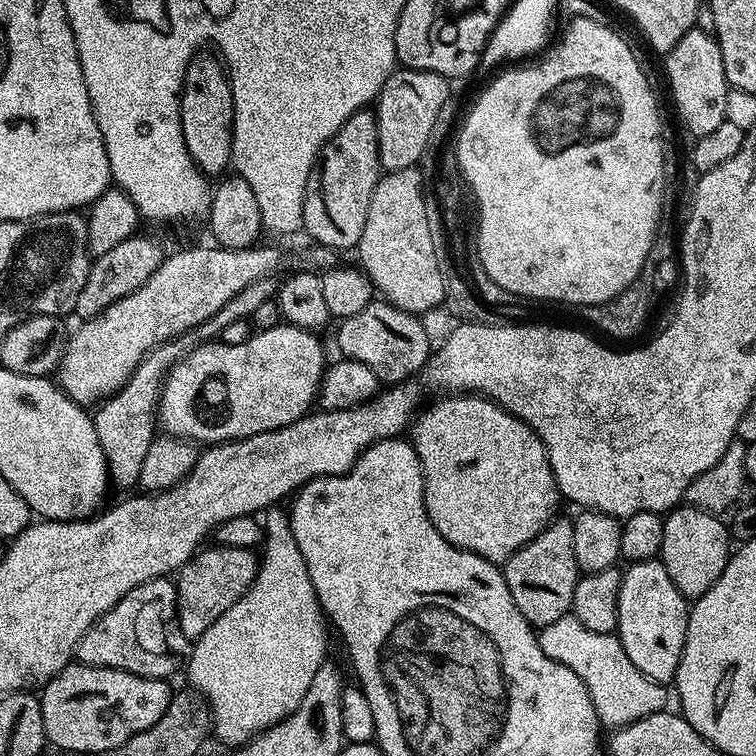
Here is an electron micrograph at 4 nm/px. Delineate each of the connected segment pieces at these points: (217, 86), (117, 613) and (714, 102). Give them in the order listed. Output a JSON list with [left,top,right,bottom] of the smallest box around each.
[[180,55,234,178],[75,578,176,680],[664,26,730,138]]

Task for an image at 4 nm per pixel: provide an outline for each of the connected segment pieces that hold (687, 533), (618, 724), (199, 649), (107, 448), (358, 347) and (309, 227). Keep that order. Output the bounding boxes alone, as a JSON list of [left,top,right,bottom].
[[658,506,730,598],[539,614,668,730],[189,506,326,746],[94,285,258,489],[336,298,434,385],[303,111,381,249]]

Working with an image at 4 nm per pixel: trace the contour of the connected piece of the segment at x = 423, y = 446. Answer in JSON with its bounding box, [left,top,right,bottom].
[410,394,562,566]

